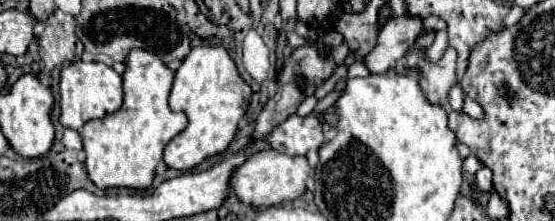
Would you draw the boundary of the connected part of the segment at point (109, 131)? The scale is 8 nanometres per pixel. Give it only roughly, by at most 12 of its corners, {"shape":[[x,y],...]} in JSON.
{"shape":[[131,49],[123,105],[79,129],[99,189],[147,189],[187,127],[175,73]]}

